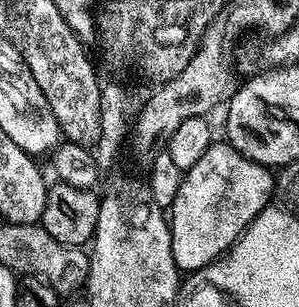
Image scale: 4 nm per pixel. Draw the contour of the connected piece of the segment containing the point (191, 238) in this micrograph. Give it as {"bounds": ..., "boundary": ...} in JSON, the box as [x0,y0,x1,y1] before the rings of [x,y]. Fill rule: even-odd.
{"bounds":[168,142,274,274],"boundary":[[[211,142],[208,150],[204,150],[203,156],[196,161],[196,166],[185,169],[180,190],[176,190],[176,198],[168,209],[172,254],[176,266],[186,274],[197,273],[215,260],[225,257],[231,246],[241,238],[244,229],[261,216],[274,196],[274,176],[271,169],[265,164],[252,162],[229,142],[221,143]]]}

